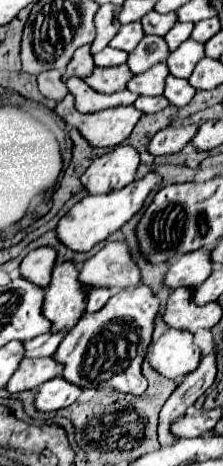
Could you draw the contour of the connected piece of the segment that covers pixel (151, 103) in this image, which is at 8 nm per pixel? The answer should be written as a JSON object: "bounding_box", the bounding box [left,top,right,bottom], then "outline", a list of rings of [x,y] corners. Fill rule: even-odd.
{"bounding_box":[135,95,167,113],"outline":[[[157,95],[157,97],[139,97],[135,101],[135,107],[141,111],[141,113],[159,113],[167,107],[167,99],[163,95]]]}

